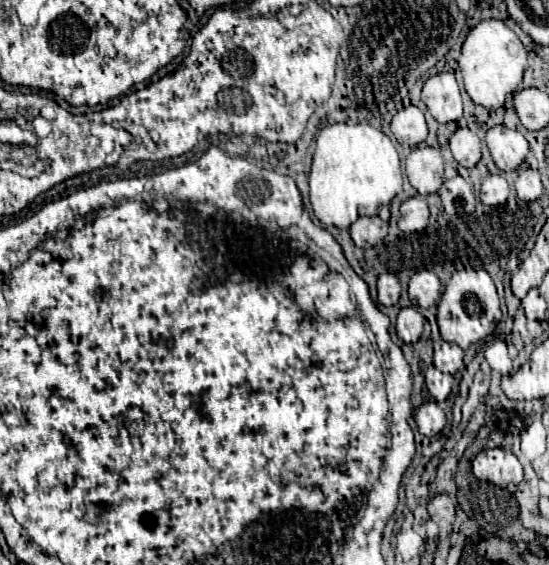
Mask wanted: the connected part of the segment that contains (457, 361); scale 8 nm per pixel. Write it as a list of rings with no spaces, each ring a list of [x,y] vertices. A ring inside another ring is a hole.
[[[442,343],[434,349],[434,365],[442,373],[454,375],[456,371],[461,371],[464,367],[463,357],[464,351],[454,343]]]

